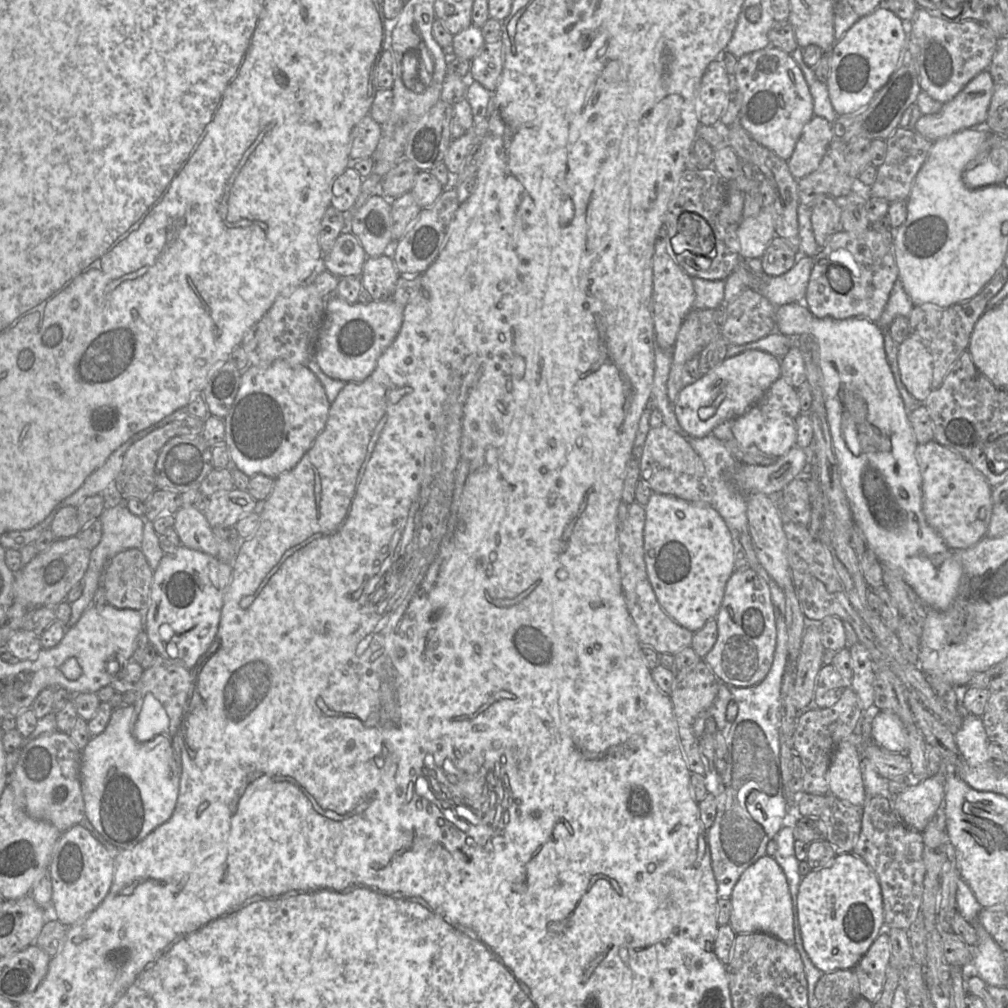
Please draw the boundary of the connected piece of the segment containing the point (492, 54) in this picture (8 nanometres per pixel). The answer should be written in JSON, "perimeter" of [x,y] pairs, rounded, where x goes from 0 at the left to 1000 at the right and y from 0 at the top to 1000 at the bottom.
{"perimeter":[[[498,40],[480,43],[476,52],[468,59],[466,78],[476,82],[482,89],[490,92],[499,69]]]}

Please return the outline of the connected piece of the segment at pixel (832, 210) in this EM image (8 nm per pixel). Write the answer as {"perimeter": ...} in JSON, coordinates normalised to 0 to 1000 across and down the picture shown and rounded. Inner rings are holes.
{"perimeter":[[[819,194],[805,206],[805,221],[809,239],[816,245],[822,236],[835,228],[834,204],[823,194]]]}

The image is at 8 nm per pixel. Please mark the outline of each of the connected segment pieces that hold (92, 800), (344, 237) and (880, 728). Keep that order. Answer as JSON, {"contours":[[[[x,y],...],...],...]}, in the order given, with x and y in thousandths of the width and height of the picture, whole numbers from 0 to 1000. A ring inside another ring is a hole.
{"contours":[[[[132,699],[112,705],[105,723],[89,733],[81,744],[79,773],[85,813],[100,829],[120,843],[140,837],[172,809],[178,790],[182,754],[176,730],[159,728],[146,736],[137,736],[131,727],[135,714]]],[[[341,228],[326,250],[320,252],[322,268],[336,276],[357,275],[364,253],[356,237]]],[[[874,704],[865,714],[864,732],[883,747],[900,744],[899,726],[893,713],[884,706]]]]}

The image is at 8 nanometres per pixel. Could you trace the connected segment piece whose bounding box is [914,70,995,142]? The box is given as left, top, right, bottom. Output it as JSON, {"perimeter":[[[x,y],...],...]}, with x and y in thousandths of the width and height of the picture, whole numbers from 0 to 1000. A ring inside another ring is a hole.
{"perimeter":[[[974,70],[963,78],[949,94],[937,102],[932,111],[915,113],[909,121],[907,129],[917,137],[927,141],[958,127],[977,125],[986,85],[987,82],[981,70]]]}

